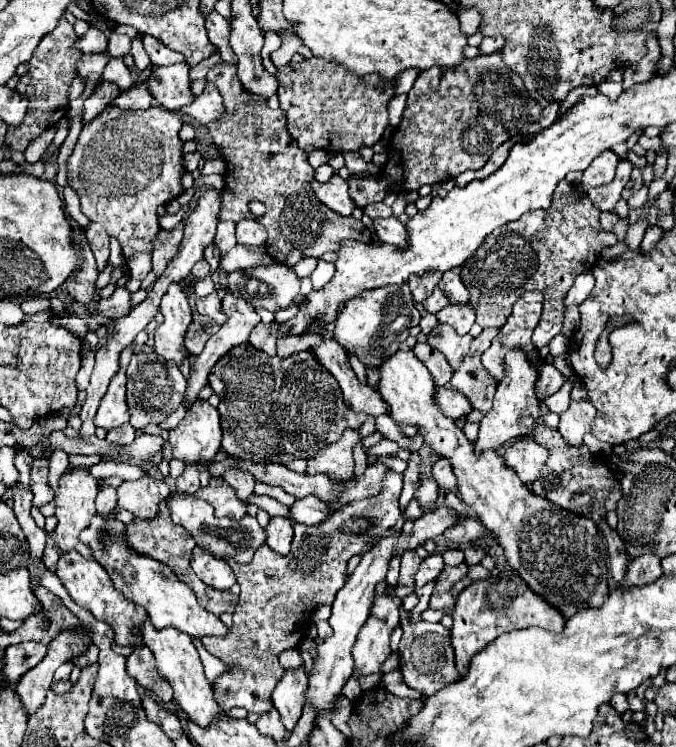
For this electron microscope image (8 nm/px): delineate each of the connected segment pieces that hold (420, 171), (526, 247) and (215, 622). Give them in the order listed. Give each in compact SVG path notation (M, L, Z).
M502 52L478 56L472 60L464 60L460 70L424 70L418 74L412 90L408 92L408 102L402 114L402 122L394 130L392 144L388 144L388 160L378 174L358 176L352 174L348 178L350 198L358 208L364 208L372 202L382 202L386 198L388 188L394 188L396 194L406 194L412 190L420 190L424 184L440 184L464 170L478 170L486 164L490 154L506 140L514 136L522 136L528 126L536 124L542 118L542 106L530 98L522 78L510 70L510 66L502 60Z
M566 180L558 184L552 206L524 214L524 218L502 226L488 236L488 242L468 258L462 278L470 292L470 302L476 306L476 322L482 328L504 326L512 304L528 290L542 290L544 316L534 330L532 342L536 348L548 346L550 340L562 332L564 322L564 294L574 284L574 278L592 270L600 252L614 246L618 240L612 232L600 230L598 210L592 206L588 194L580 186L572 186Z
M112 512L110 520L102 520L102 516L96 516L92 520L92 524L80 534L80 540L86 542L88 546L92 546L94 558L108 570L114 586L120 592L124 592L128 596L128 600L132 600L134 604L142 606L148 612L154 628L172 626L194 638L204 638L204 636L222 636L224 638L230 630L220 622L218 616L204 610L196 602L194 592L182 580L178 580L178 576L172 572L172 568L168 568L162 562L156 562L152 558L132 554L132 550L128 550L128 546L124 546L124 524L114 520L114 514L116 512Z

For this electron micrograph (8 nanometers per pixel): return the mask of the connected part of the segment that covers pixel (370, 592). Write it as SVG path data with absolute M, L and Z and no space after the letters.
M394 532L386 538L380 538L380 542L376 542L364 556L362 562L356 566L354 574L348 576L346 584L338 590L336 600L332 604L332 616L330 616L330 626L334 628L334 636L326 638L320 646L318 646L318 658L314 662L314 670L310 674L310 684L306 690L306 704L316 708L316 714L322 712L324 708L330 708L334 698L340 694L344 682L352 676L354 670L354 662L352 662L352 648L358 640L358 632L364 626L364 622L368 620L368 614L372 610L372 602L376 598L376 586L380 582L386 580L386 572L390 568L390 560L394 558L394 548L398 544L400 532Z

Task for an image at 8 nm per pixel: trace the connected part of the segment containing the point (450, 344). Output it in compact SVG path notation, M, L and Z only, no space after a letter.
M438 324L434 328L432 334L428 334L428 344L436 350L440 350L448 364L452 366L452 370L456 370L464 358L464 354L468 352L472 336L470 334L456 334L456 330L452 330L448 324Z

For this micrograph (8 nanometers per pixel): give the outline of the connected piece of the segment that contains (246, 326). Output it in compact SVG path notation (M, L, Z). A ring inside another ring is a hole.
M230 292L224 296L224 300L222 300L222 310L224 310L224 314L228 316L226 318L226 322L220 326L220 330L206 342L206 346L204 346L204 352L196 358L196 364L194 364L194 368L192 368L192 374L190 374L190 380L188 380L188 388L186 388L186 398L184 398L184 402L182 402L182 406L174 412L174 414L170 414L166 420L164 420L164 424L160 424L162 428L166 428L166 430L172 430L182 418L184 418L184 414L186 414L186 408L184 408L184 404L188 402L188 404L192 404L194 400L196 400L196 396L198 396L198 392L202 390L202 386L206 386L208 384L208 374L210 374L210 370L212 370L212 366L216 364L216 360L220 358L220 356L224 356L232 346L238 346L238 344L242 344L242 342L246 342L248 340L248 334L252 332L252 328L254 326L258 326L260 324L260 316L258 316L258 312L256 312L256 308L252 306L252 304L248 304L248 302L244 302L242 298L234 298Z

